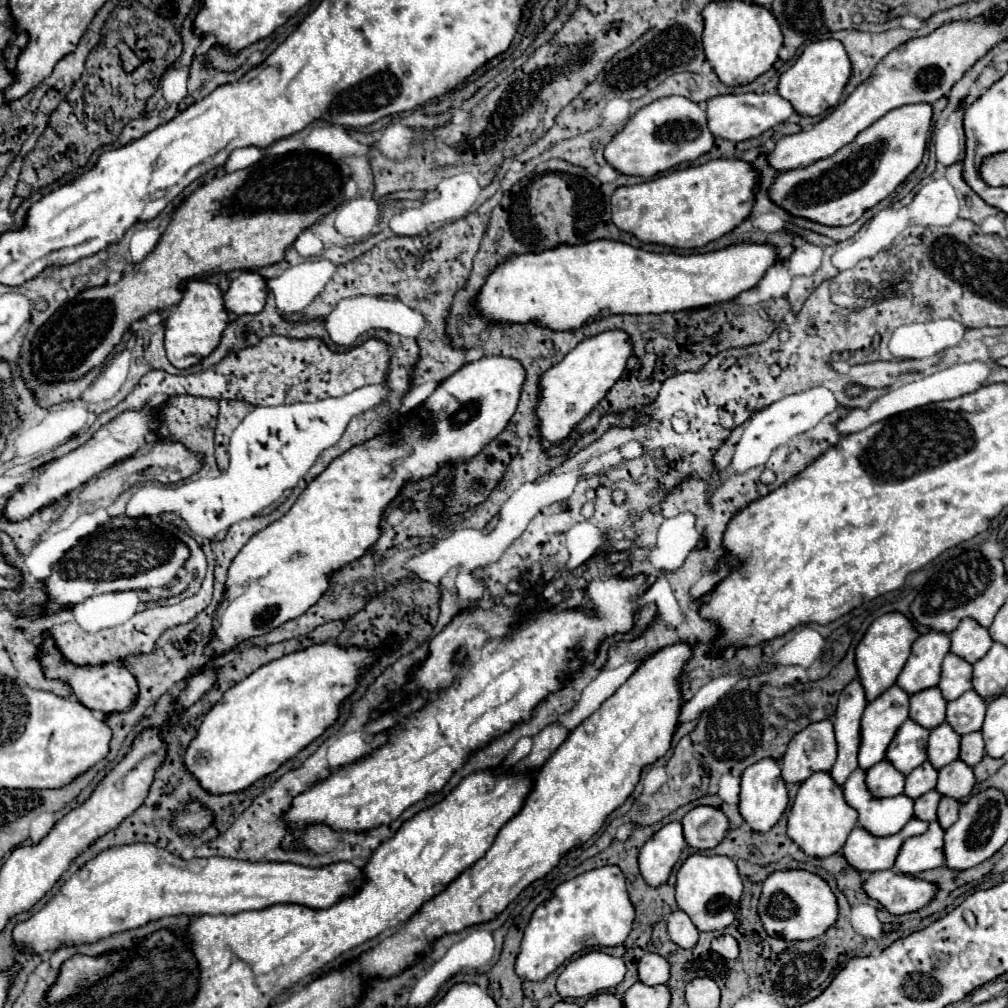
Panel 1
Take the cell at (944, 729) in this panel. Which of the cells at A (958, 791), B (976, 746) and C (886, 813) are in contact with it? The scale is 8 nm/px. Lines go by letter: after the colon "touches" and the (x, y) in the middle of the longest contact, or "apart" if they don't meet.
A: touches (948, 763)
B: touches (959, 745)
C: apart

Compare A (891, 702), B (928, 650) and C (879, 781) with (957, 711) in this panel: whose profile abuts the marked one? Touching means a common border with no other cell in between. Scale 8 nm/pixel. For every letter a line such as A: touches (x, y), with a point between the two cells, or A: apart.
A: apart
B: apart
C: apart

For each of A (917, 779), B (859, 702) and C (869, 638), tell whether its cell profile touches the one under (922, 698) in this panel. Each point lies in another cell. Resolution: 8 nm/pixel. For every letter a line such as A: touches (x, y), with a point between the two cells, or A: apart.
A: apart
B: apart
C: apart

